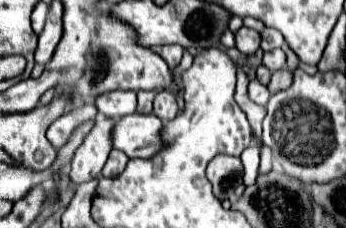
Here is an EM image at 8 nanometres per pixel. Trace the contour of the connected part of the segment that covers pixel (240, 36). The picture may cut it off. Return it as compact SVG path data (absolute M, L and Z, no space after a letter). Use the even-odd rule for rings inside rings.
M241 26L237 32L235 32L235 46L239 52L243 54L253 54L257 48L259 48L259 42L261 42L261 36L259 32L251 30L251 28L245 28Z

